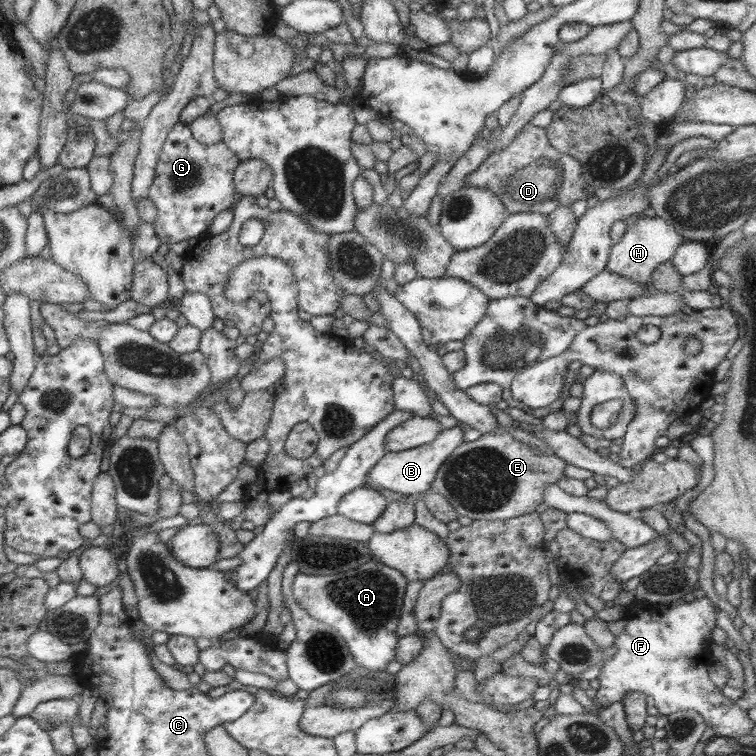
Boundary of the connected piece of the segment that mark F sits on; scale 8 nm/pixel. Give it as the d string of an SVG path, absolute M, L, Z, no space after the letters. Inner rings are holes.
M707 597L695 598L691 602L685 602L684 600L677 604L671 605L671 603L648 603L645 604L644 602L633 602L631 603L631 609L627 610L627 606L624 606L624 618L626 619L627 623L621 633L617 634L614 638L614 644L617 648L615 654L609 658L609 660L605 661L602 664L602 667L599 671L597 680L599 683L599 687L596 690L596 694L594 697L594 702L597 706L600 707L608 707L609 705L617 702L617 700L621 700L621 697L625 695L625 693L629 693L629 691L639 691L643 695L647 695L653 697L653 701L655 702L655 708L661 715L669 715L673 714L673 712L677 712L679 710L693 710L695 713L699 714L703 718L703 722L707 727L714 728L713 732L715 732L715 737L729 737L735 738L737 736L742 736L746 738L750 735L751 729L753 729L753 720L747 716L747 711L741 710L735 702L724 698L721 695L721 691L709 680L708 677L708 670L707 666L713 660L711 656L708 654L707 650L707 642L706 640L711 640L710 632L711 629L716 626L715 625L715 611L718 612L719 609L707 599Z

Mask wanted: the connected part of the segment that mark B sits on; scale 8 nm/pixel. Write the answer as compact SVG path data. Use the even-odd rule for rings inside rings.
M457 424L451 428L441 429L431 442L426 442L412 449L386 452L367 473L365 486L392 490L401 495L419 496L430 489L437 469L463 442L464 428L461 424Z

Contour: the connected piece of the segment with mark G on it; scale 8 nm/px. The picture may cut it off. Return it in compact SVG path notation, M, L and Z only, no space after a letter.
M177 121L166 134L161 152L155 167L154 179L146 198L151 200L157 209L157 217L153 223L155 237L160 243L175 244L189 238L200 238L207 235L211 220L221 210L229 209L238 197L232 176L239 164L237 155L231 152L224 142L204 145L192 137L186 122Z

